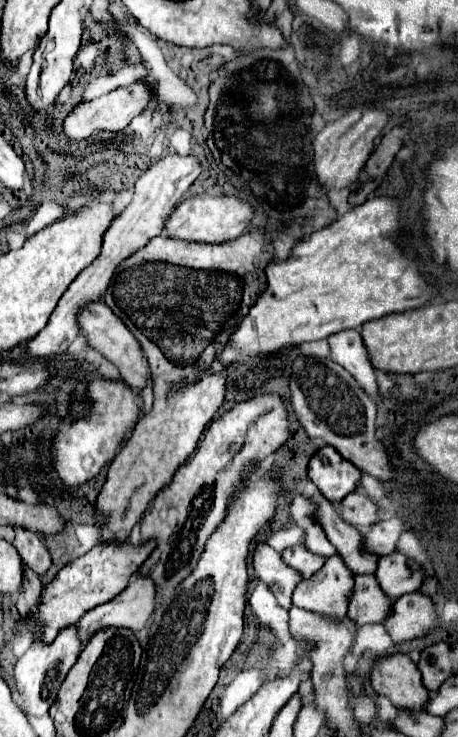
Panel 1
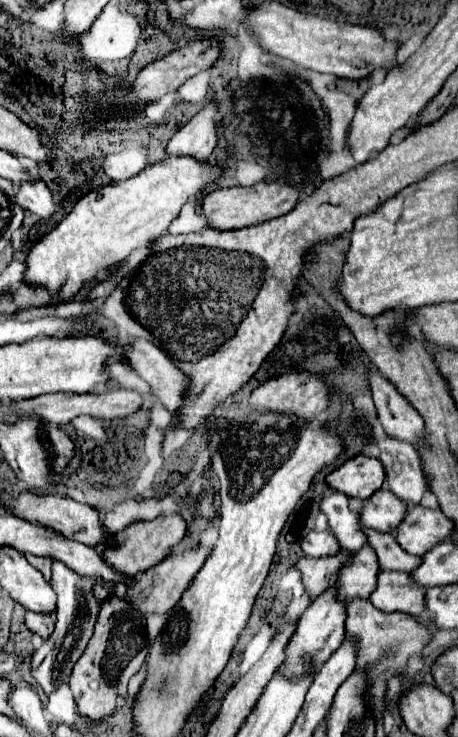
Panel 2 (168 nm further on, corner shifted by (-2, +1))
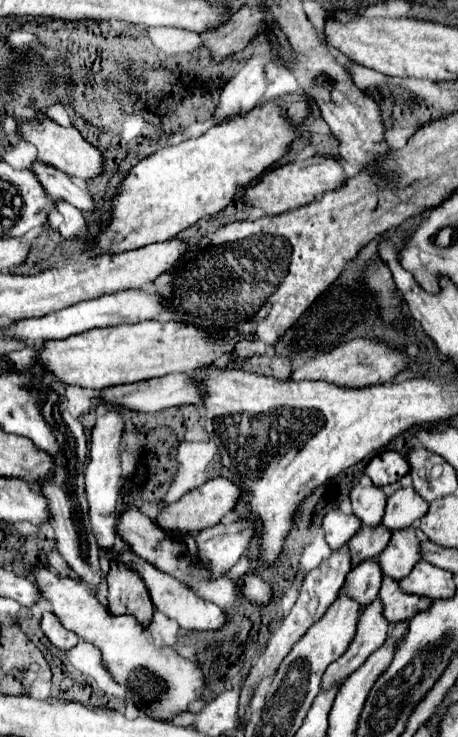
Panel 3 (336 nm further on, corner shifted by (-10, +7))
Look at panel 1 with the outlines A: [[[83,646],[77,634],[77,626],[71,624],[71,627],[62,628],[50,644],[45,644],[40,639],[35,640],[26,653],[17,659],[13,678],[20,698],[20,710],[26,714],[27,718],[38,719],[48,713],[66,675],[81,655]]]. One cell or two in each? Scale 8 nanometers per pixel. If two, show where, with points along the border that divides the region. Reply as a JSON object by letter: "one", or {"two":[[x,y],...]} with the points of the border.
{"A":"one"}

